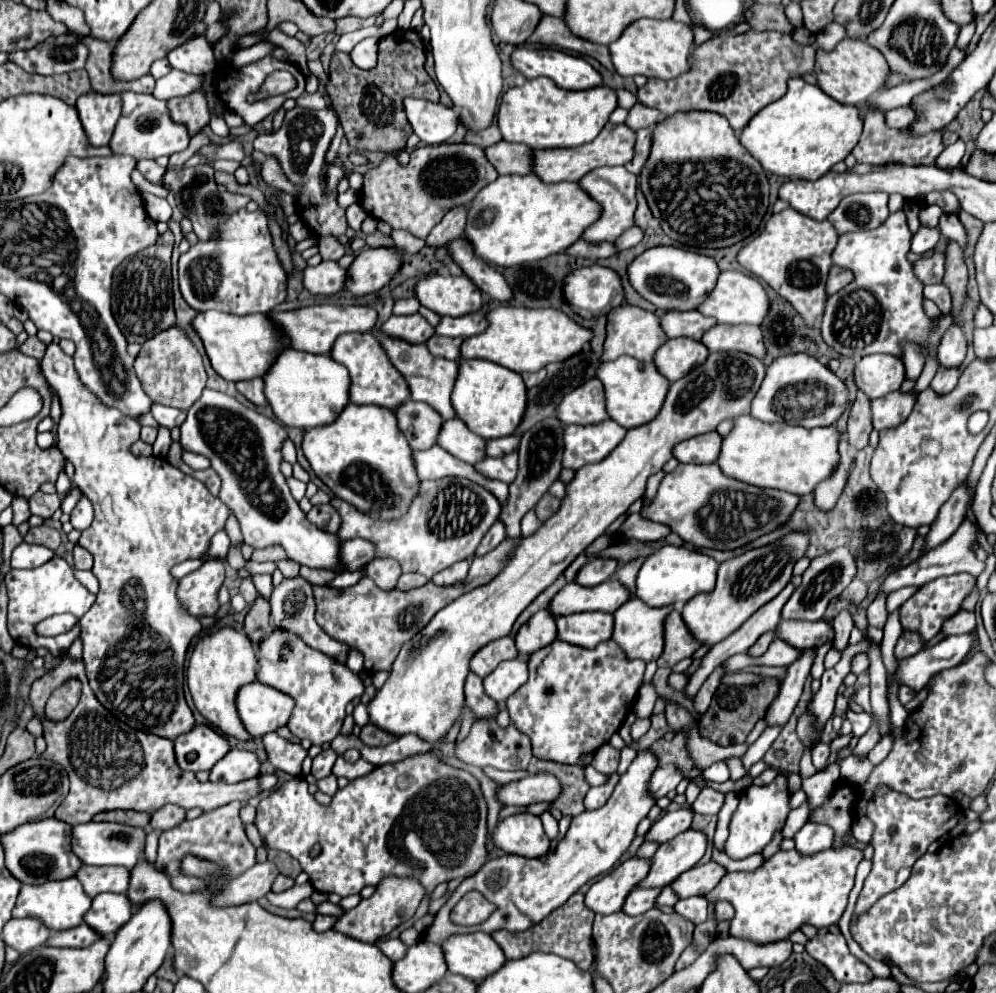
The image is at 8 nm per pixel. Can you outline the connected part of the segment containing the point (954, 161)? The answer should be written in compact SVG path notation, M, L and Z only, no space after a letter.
M958 138L952 146L948 146L948 148L940 154L938 164L940 164L940 166L952 166L952 168L956 168L956 166L960 164L962 156L964 156L964 140Z

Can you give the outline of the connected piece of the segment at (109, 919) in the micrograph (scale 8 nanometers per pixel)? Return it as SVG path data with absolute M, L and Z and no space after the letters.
M98 894L92 900L84 922L102 938L112 938L132 916L132 904L126 894Z

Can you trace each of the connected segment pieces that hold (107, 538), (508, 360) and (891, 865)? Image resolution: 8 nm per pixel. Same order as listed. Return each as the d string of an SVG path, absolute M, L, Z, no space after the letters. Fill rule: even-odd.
M56 342L48 344L46 356L42 358L40 366L42 366L42 372L44 372L46 380L48 380L48 384L58 392L60 404L62 404L62 418L60 418L60 426L58 426L58 438L60 438L60 440L58 440L58 448L60 448L60 452L66 456L66 460L70 460L70 462L74 464L74 468L76 468L74 484L84 490L84 494L88 496L88 500L90 500L92 506L94 506L94 522L92 522L92 526L90 526L88 530L82 532L80 542L78 542L82 548L86 548L86 550L94 556L94 568L92 568L92 572L94 572L94 576L96 576L98 582L100 582L100 592L98 592L98 598L96 598L94 606L92 606L92 608L82 616L82 620L80 620L80 640L82 640L82 648L84 648L82 660L84 660L84 668L86 668L86 676L88 676L90 688L92 688L94 696L98 698L98 702L100 702L104 708L108 708L118 720L122 720L124 724L128 724L130 728L136 728L136 730L142 730L142 732L150 732L150 734L158 734L158 736L162 736L162 738L174 740L178 734L184 734L184 732L188 732L190 728L194 728L192 710L188 708L188 704L186 704L186 700L184 700L184 660L186 660L186 652L188 652L188 646L190 646L192 638L196 638L196 636L200 634L202 626L200 626L200 622L198 622L196 618L188 616L188 614L180 608L180 602L178 602L178 598L176 598L176 586L178 586L178 582L170 576L170 568L172 568L174 564L178 564L178 562L188 560L188 558L202 558L202 556L204 556L204 552L208 550L210 538L212 538L218 530L224 528L226 518L228 518L228 508L226 508L226 504L222 504L216 496L212 496L212 494L208 492L208 488L206 488L200 480L196 480L196 478L192 478L192 476L186 476L186 474L180 472L178 468L170 466L167 460L162 458L156 459L153 455L150 456L150 458L138 458L138 456L134 456L128 448L138 440L140 424L138 424L134 418L122 416L122 412L118 412L116 408L104 406L94 394L90 394L90 392L82 386L82 382L78 380L78 374L76 374L74 364L72 364L72 356L66 356L66 354L62 352L62 348L60 348ZM138 634L148 634L148 654L116 654L116 652L112 654L112 650L116 650L116 646L122 644L122 642L126 642L126 640L142 640L142 636L138 636Z
M504 304L488 312L490 326L486 332L466 338L462 344L462 358L484 358L492 360L504 368L510 368L518 374L536 372L550 362L568 360L570 356L584 350L592 340L592 330L570 320L562 310L554 308L518 308Z
M886 792L884 796L876 796L868 802L866 816L874 824L874 834L870 844L874 846L874 856L872 856L872 870L864 880L864 888L858 896L856 910L854 914L866 912L878 898L884 894L900 888L912 872L914 862L926 854L926 848L948 834L958 820L962 818L962 810L954 810L954 800L950 796L938 794L922 800L914 800L902 792Z

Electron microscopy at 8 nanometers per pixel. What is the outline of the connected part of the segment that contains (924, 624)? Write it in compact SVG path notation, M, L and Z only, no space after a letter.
M964 572L958 574L958 576L944 576L944 578L938 578L938 580L928 582L908 602L904 602L904 606L900 608L902 628L904 630L920 632L922 640L924 642L930 642L940 632L942 622L948 616L952 616L952 614L956 614L960 610L960 604L970 594L970 590L974 588L974 582L976 582L976 578L970 576L970 574L964 574Z

